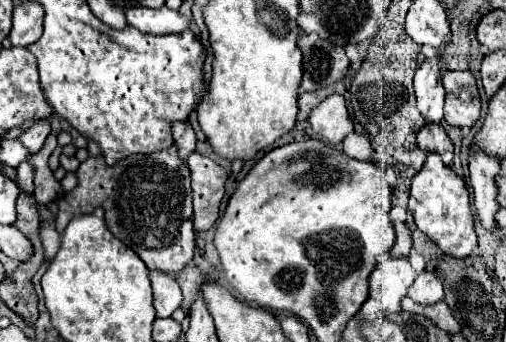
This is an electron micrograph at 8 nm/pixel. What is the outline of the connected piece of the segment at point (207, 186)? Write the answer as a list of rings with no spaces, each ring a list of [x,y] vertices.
[[[193,153],[187,159],[187,165],[193,181],[193,227],[197,231],[209,231],[219,217],[227,173],[213,159],[199,153]]]

